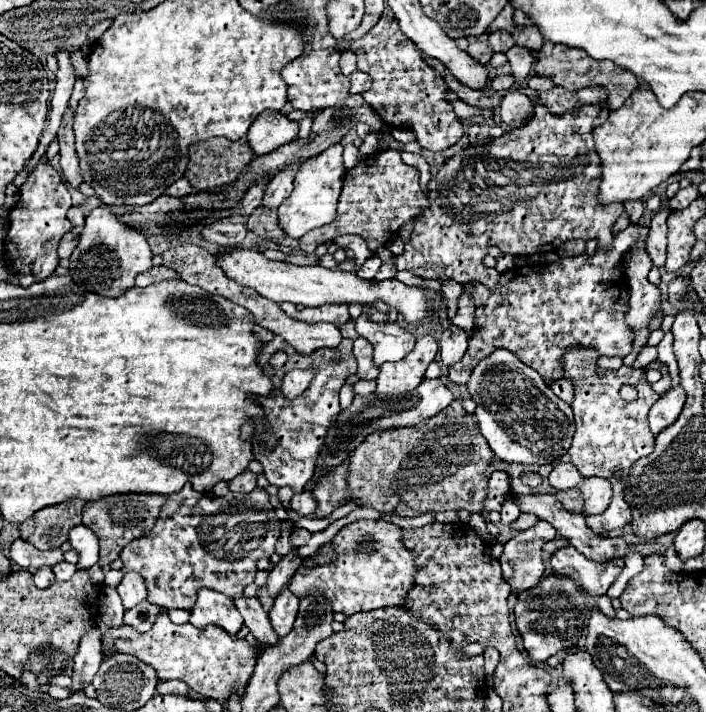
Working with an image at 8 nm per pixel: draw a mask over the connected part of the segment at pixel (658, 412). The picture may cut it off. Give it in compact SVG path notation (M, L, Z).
M682 385L668 389L666 393L660 395L660 399L654 403L654 407L650 409L650 415L648 415L650 429L654 435L658 435L662 429L666 429L666 425L670 425L672 421L678 419L684 401L686 401L686 393L684 393Z

